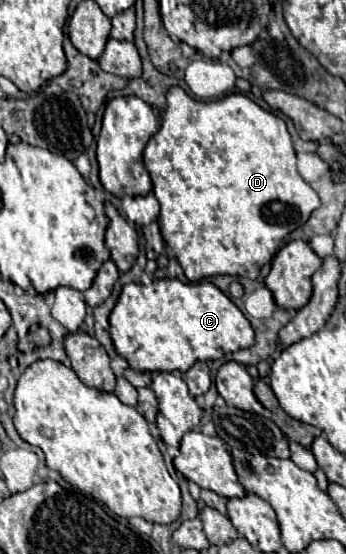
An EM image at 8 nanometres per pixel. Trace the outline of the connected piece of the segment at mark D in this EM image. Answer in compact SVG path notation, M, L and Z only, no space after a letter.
M172 86L166 94L168 106L166 112L162 116L162 126L160 130L148 140L146 148L144 148L144 166L150 172L152 178L152 186L154 186L154 196L160 202L160 216L158 216L158 224L160 224L160 232L166 240L168 246L172 246L176 250L176 260L180 262L186 278L190 282L198 282L202 278L208 276L216 276L216 274L228 274L228 276L244 276L244 278L256 278L260 274L260 268L264 264L268 264L272 260L272 256L276 254L276 250L282 246L284 238L294 232L296 228L300 228L310 214L320 206L320 198L318 194L310 188L310 184L306 184L302 180L302 176L296 170L296 154L294 154L294 146L286 128L286 122L282 118L278 118L276 114L260 108L256 102L252 102L248 96L244 94L228 94L220 100L194 100L190 98L180 86Z

